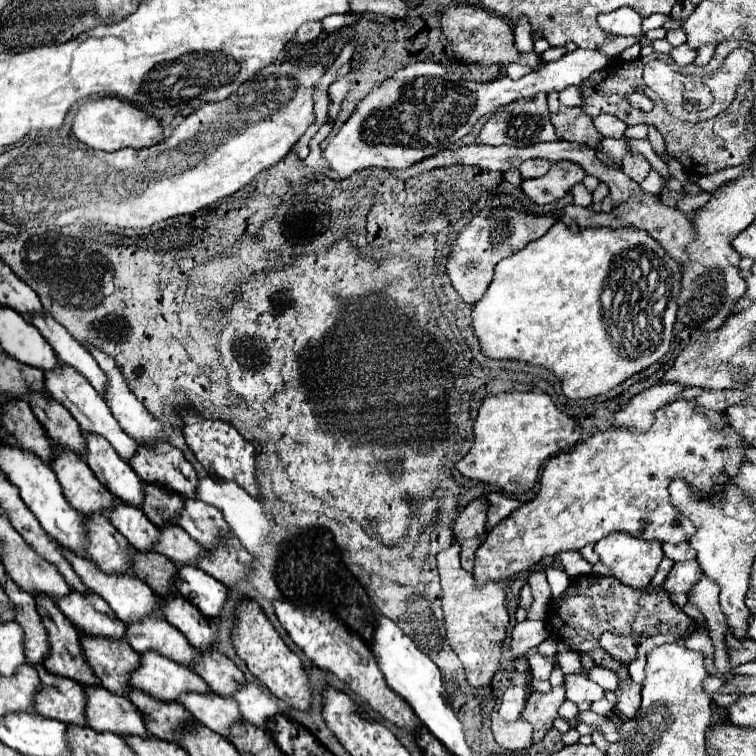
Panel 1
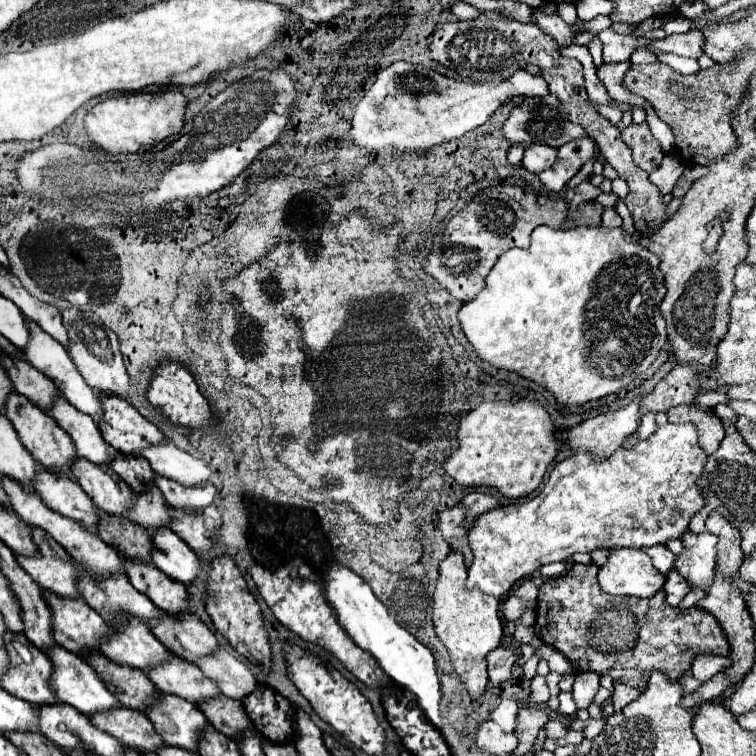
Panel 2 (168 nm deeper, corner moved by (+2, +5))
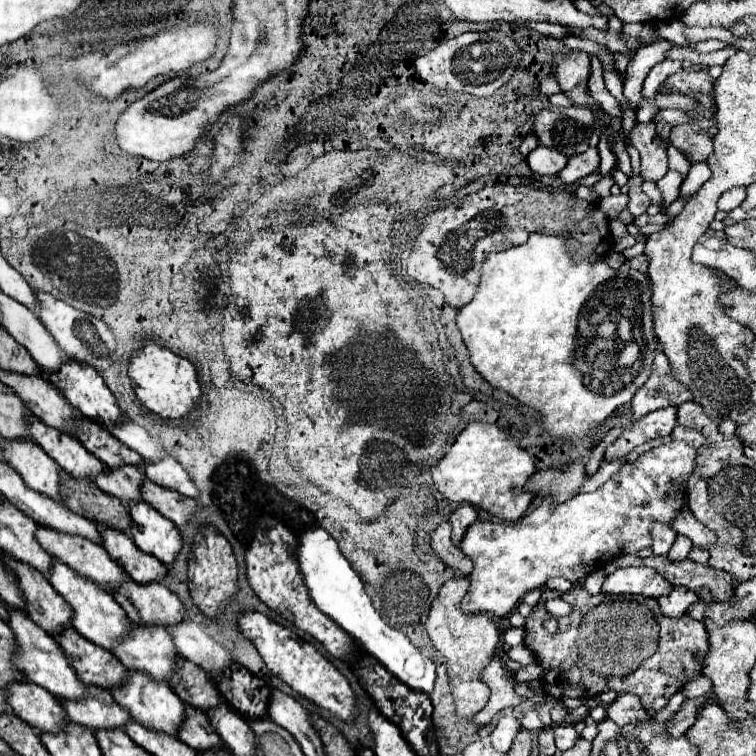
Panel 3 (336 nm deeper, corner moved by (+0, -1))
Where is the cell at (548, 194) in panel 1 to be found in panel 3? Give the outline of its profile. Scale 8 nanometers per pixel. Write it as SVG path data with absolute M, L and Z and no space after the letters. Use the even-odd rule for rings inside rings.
M588 149L584 153L578 153L578 155L572 155L568 159L568 165L558 173L560 181L564 185L570 185L570 183L576 183L580 181L582 177L590 175L590 173L596 173L598 169L598 163L600 163L600 157L598 157L598 149Z

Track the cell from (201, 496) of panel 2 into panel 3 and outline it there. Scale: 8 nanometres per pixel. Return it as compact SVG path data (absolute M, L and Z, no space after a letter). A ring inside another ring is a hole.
M168 457L164 461L158 461L158 463L150 463L146 465L146 477L150 481L154 481L156 485L160 487L166 487L166 489L174 489L178 491L180 495L186 495L190 499L196 499L200 495L194 479L184 471L184 467Z

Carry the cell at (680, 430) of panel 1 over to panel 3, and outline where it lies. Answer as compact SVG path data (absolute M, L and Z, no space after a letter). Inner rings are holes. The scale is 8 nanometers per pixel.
M670 439L632 463L626 463L610 481L600 485L592 493L580 493L564 503L554 503L552 497L546 497L538 509L524 515L516 523L492 523L492 521L476 521L466 531L460 547L474 561L474 571L468 575L470 589L462 599L462 609L468 613L492 613L498 617L508 615L516 609L520 599L536 589L544 587L550 577L564 577L572 583L582 581L594 567L602 567L612 559L638 553L652 545L652 527L656 521L672 525L672 519L688 507L688 479L694 473L698 451L686 441Z

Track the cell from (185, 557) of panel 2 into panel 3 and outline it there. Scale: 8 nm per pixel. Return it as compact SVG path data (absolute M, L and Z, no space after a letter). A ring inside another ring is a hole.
M146 501L142 505L130 505L130 515L134 517L134 525L138 525L138 529L132 533L134 543L148 555L154 555L166 567L174 565L182 549L182 537L176 525L162 517Z

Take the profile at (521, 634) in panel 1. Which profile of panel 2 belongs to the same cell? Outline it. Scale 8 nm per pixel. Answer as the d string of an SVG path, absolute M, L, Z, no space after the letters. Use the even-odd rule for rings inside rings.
M498 647L490 655L486 655L490 687L500 687L502 683L510 681L510 677L512 677L510 671L512 671L512 665L516 659L518 659L518 655L512 649L504 649L504 647Z

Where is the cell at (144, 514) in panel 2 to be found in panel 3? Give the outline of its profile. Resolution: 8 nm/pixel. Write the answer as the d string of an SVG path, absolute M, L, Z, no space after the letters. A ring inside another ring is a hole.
M122 467L118 471L108 471L106 477L98 477L94 481L104 493L118 497L124 505L142 501L142 483L144 475L136 467Z

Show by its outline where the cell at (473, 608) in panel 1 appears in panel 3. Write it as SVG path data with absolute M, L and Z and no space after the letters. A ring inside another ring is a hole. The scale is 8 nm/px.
M454 577L444 587L442 593L438 593L436 601L432 603L426 631L432 639L434 647L442 653L448 665L448 677L450 677L450 689L456 703L456 713L460 717L472 717L476 715L490 697L490 689L486 683L482 683L480 673L484 667L494 659L500 633L488 613L464 613L460 607L462 597L468 591L468 579L466 577Z

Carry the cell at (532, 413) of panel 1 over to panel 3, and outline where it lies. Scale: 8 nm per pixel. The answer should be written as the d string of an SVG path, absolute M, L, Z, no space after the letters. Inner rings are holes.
M474 421L470 423L456 439L456 443L450 447L450 451L442 457L442 461L432 469L432 477L434 477L434 483L438 487L438 491L450 499L450 501L456 501L456 503L472 503L472 505L478 505L486 511L490 511L492 515L496 515L498 519L502 521L518 521L526 509L530 507L534 495L530 491L526 491L526 483L528 479L532 477L534 473L534 461L532 457L520 449L516 445L516 441L508 435L508 431L500 425L494 425L494 423L482 423L482 421Z

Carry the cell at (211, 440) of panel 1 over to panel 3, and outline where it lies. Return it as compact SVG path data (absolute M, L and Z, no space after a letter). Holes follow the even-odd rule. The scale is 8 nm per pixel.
M152 343L146 345L130 363L128 375L132 379L132 387L136 397L144 407L148 407L152 413L160 415L162 419L182 419L188 417L192 411L198 409L200 405L200 385L196 379L196 369L194 365L184 359L174 355L168 349L154 347Z

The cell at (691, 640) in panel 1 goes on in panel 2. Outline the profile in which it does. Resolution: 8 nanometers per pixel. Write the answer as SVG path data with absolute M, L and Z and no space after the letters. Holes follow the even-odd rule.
M698 655L692 663L692 677L698 681L708 681L710 677L714 677L720 669L728 667L730 659L728 657L716 657L716 655Z

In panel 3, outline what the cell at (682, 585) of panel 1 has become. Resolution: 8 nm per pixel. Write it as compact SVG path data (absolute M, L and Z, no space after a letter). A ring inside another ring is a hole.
M674 587L670 595L658 597L660 611L666 617L680 617L680 615L684 615L688 605L692 605L694 601L698 601L698 595L694 591L690 591L690 589L682 589L682 587Z

